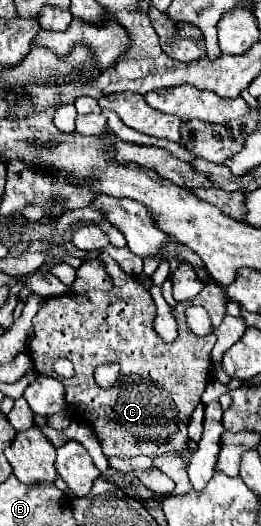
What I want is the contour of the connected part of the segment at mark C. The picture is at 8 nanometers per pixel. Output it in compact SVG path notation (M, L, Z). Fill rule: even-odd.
M102 255L102 259L104 259L104 263L106 263L108 275L112 277L114 289L108 291L108 293L104 293L104 291L88 291L88 293L82 293L82 295L78 295L78 293L64 293L64 295L58 295L58 297L48 297L46 303L42 305L42 309L40 309L40 311L34 315L34 319L32 319L34 335L32 335L32 341L30 341L30 345L28 345L28 355L32 357L34 369L36 369L40 375L56 377L56 379L60 379L60 381L64 383L64 389L66 389L66 403L76 409L76 415L78 415L80 421L86 421L86 423L94 429L94 433L98 435L98 439L100 439L100 443L102 443L102 451L104 451L106 457L112 457L112 455L116 455L116 457L136 457L136 455L156 457L156 455L164 455L164 453L170 453L170 451L180 451L180 449L184 449L186 443L188 443L188 419L190 419L192 411L196 409L196 405L200 403L200 397L202 397L202 393L204 393L204 389L206 389L206 385L208 385L208 381L210 381L210 367L212 367L212 363L210 363L210 351L212 351L212 347L214 347L214 343L216 343L216 335L214 335L214 333L210 333L210 335L206 335L206 337L198 337L198 335L194 335L194 333L190 331L190 327L186 325L186 309L188 309L190 305L200 305L200 307L204 307L204 309L208 311L208 315L210 315L212 329L216 329L216 327L222 323L224 315L226 315L226 303L220 299L220 291L216 291L216 287L204 287L192 301L178 303L176 313L174 313L174 317L176 317L176 321L178 321L178 337L176 337L176 341L172 341L172 343L164 343L164 341L158 337L158 333L154 331L156 305L154 305L154 301L152 301L152 295L142 287L142 283L140 283L134 275L124 273L124 271L120 269L120 265L118 265L112 257ZM58 359L68 359L68 361L72 361L72 365L74 365L74 375L72 375L70 379L64 379L64 377L60 377L60 375L54 371L54 363L56 363ZM106 363L118 363L118 365L120 365L120 377L118 377L118 381L116 381L116 385L114 385L112 389L102 389L102 387L98 387L96 381L94 381L94 369L96 369L98 365L106 365Z

